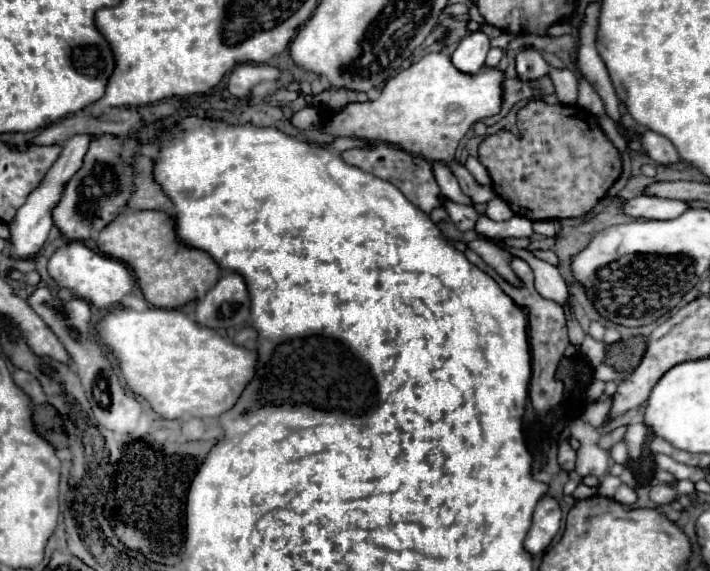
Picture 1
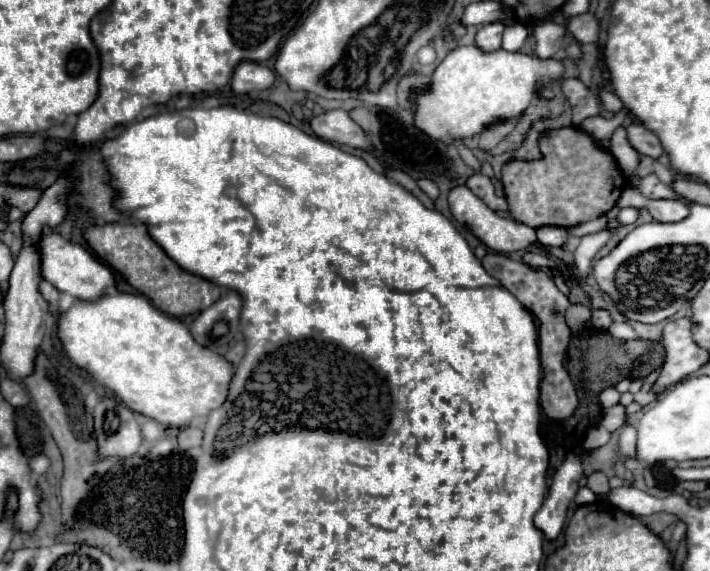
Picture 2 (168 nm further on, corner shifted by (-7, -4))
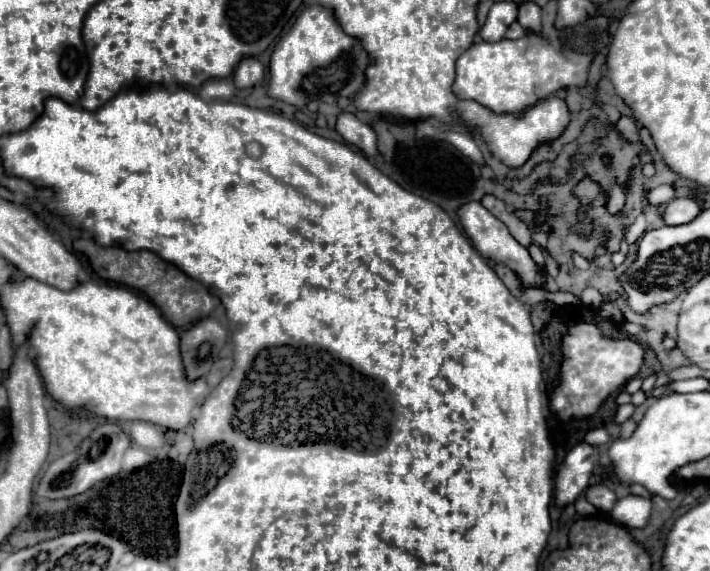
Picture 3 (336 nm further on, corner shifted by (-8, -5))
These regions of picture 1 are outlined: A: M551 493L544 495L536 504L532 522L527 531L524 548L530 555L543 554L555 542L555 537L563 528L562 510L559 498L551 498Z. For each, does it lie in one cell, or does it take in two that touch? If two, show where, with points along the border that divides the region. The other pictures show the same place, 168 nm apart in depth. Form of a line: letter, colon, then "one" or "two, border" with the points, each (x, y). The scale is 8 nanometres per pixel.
A: one

